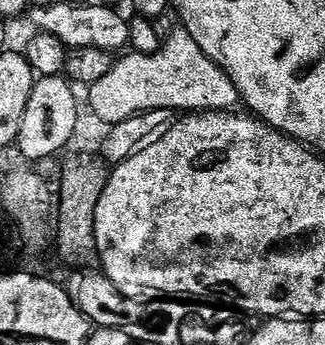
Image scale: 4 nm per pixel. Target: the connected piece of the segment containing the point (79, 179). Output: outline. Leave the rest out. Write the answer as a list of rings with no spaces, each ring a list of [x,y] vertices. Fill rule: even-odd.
[[[71,151],[59,171],[60,210],[54,248],[62,258],[74,258],[84,270],[93,269],[98,263],[96,246],[95,216],[100,197],[110,181],[110,168],[107,161],[93,152],[78,153]]]

